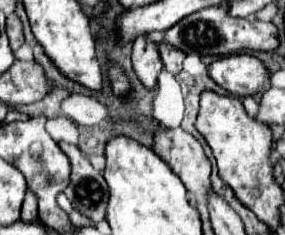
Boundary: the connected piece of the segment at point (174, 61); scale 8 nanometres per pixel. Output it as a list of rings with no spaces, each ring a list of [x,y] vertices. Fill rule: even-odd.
[[[159,44],[159,54],[163,60],[163,66],[171,72],[171,74],[179,74],[181,72],[181,64],[185,60],[185,52],[169,46],[169,44]]]

